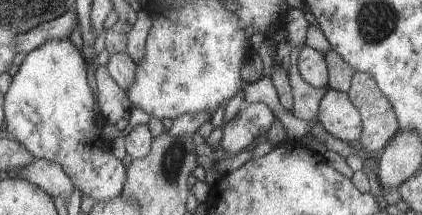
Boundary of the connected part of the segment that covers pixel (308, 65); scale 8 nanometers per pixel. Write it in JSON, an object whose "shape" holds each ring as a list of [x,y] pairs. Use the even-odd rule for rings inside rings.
{"shape":[[[304,45],[297,56],[297,69],[301,79],[319,89],[326,87],[328,83],[328,66],[325,63],[324,54]]]}

